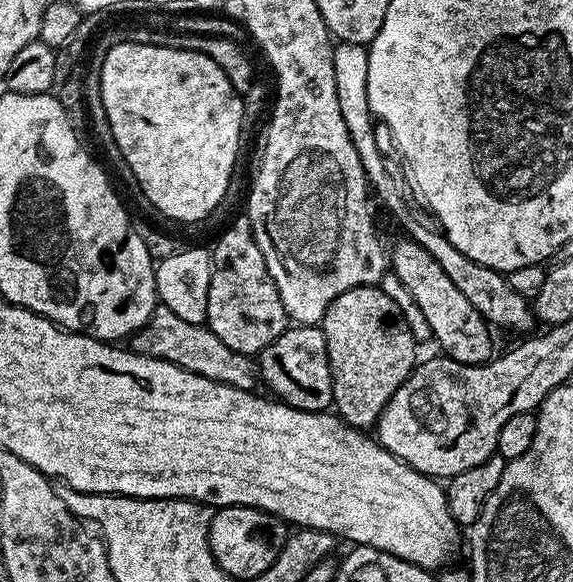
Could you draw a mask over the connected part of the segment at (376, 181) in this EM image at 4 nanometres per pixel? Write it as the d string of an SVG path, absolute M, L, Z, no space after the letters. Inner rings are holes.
M337 43L332 50L334 58L334 86L338 88L338 110L342 110L342 122L346 122L346 134L350 134L350 142L354 142L354 150L358 152L358 162L362 162L364 176L368 180L368 187L376 196L392 211L392 216L404 227L403 235L407 239L418 242L424 250L446 271L450 282L462 291L469 299L470 304L482 314L489 325L498 328L510 328L518 330L520 334L531 333L535 328L536 315L531 303L512 286L503 273L494 271L490 267L466 258L458 249L449 242L448 237L440 232L432 231L418 222L413 205L408 205L410 197L410 181L405 169L399 163L393 161L378 150L374 139L374 126L377 121L370 110L370 98L366 94L366 78L370 74L370 58L368 48L363 44Z

